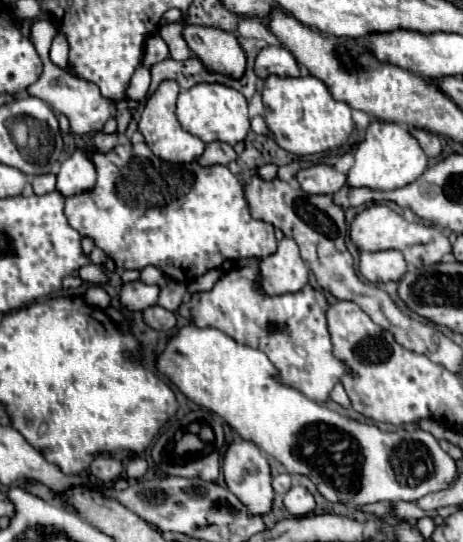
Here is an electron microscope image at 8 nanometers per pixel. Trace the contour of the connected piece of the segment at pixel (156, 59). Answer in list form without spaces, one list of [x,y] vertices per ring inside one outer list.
[[[150,35],[150,39],[146,39],[146,51],[142,55],[142,65],[144,67],[152,67],[154,63],[160,63],[168,57],[168,45],[164,43],[164,39],[160,35]]]

